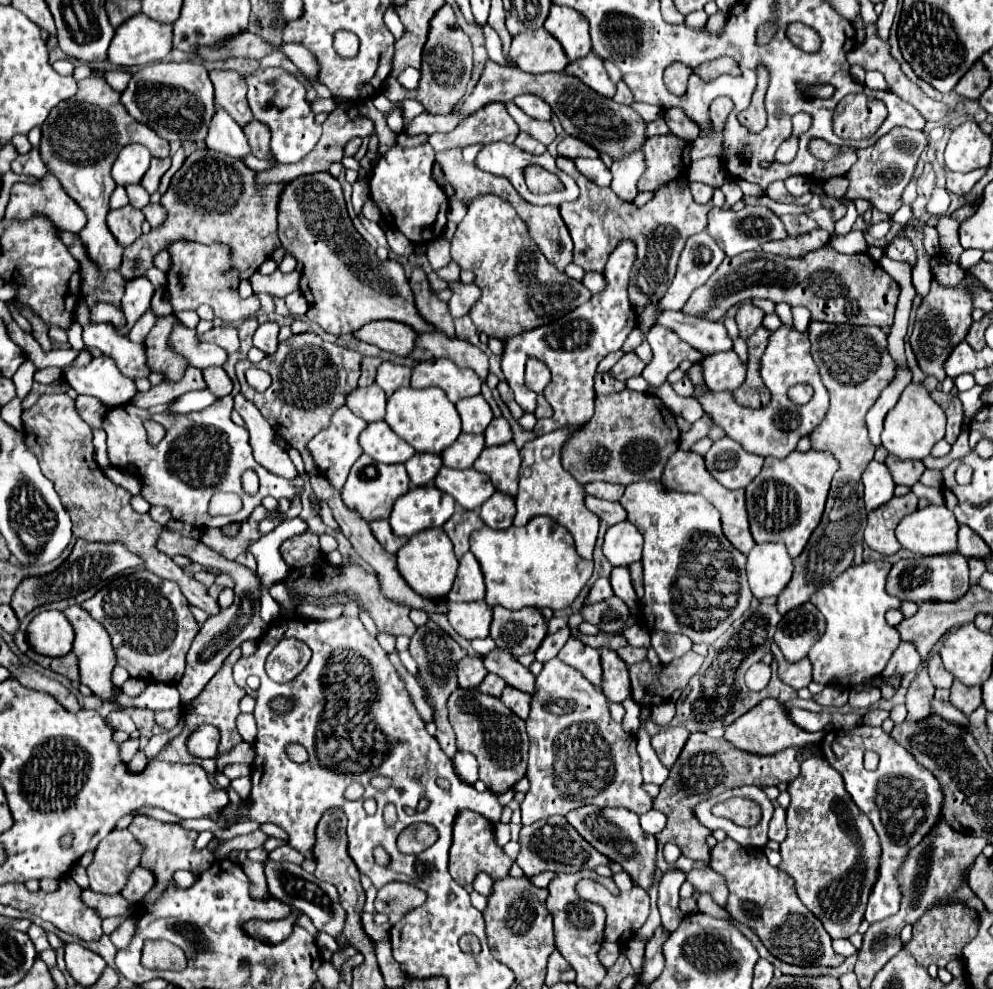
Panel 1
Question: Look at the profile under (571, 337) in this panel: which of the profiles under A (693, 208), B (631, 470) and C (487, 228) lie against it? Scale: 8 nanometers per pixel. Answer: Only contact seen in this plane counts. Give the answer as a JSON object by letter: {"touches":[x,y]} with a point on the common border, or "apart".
{"A":{"touches":[630,270]},"B":{"touches":[593,411]},"C":{"touches":[549,322]}}

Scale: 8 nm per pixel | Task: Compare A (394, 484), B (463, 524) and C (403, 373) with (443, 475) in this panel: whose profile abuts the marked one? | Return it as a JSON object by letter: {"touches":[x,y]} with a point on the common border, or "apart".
{"A":"apart","B":{"touches":[467,508]},"C":"apart"}

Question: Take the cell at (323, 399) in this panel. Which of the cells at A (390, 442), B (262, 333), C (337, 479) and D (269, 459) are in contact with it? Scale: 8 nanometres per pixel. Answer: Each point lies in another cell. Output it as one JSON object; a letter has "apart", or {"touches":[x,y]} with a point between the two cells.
{"A":"apart","B":{"touches":[275,351]},"C":{"touches":[315,435]},"D":{"touches":[259,412]}}

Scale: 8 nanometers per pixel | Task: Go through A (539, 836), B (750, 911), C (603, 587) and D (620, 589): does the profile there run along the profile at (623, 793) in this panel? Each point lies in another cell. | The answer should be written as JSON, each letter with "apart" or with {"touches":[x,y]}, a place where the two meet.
{"A":{"touches":[544,818]},"B":"apart","C":"apart","D":"apart"}

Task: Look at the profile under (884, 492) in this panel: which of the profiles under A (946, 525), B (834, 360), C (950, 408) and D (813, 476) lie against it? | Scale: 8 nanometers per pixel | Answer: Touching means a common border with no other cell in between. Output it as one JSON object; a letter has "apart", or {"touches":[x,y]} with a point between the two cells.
{"A":"apart","B":{"touches":[863,485]},"C":"apart","D":"apart"}

